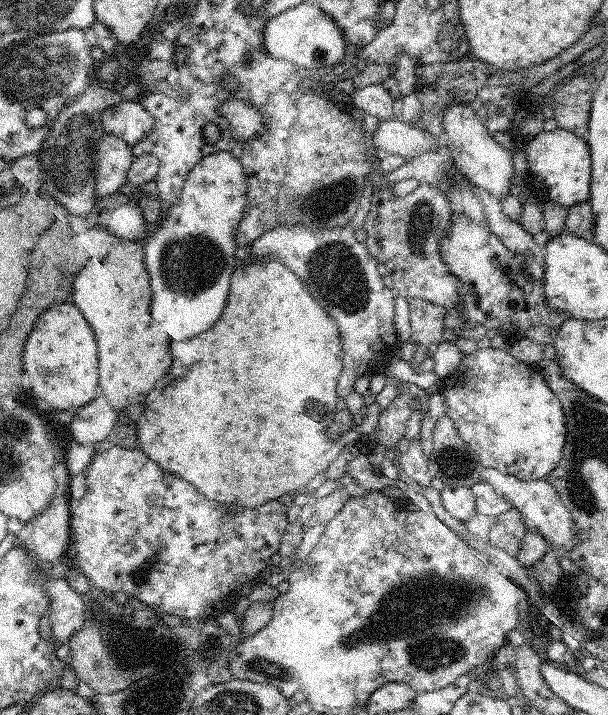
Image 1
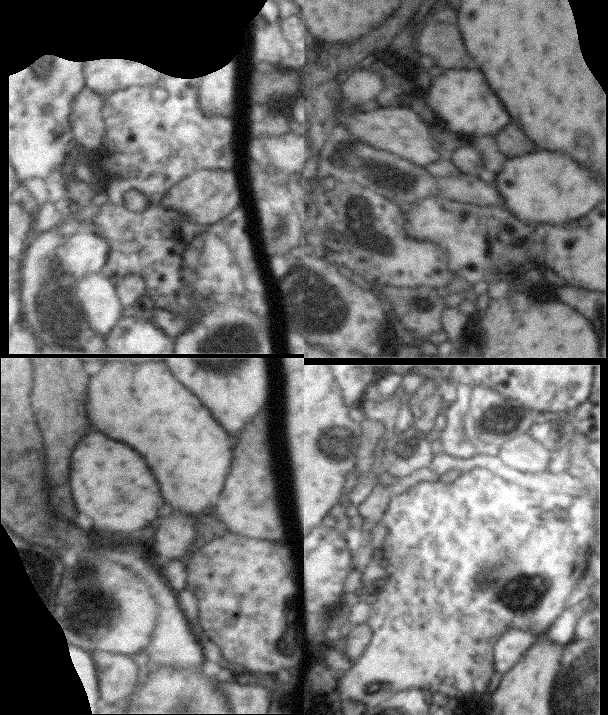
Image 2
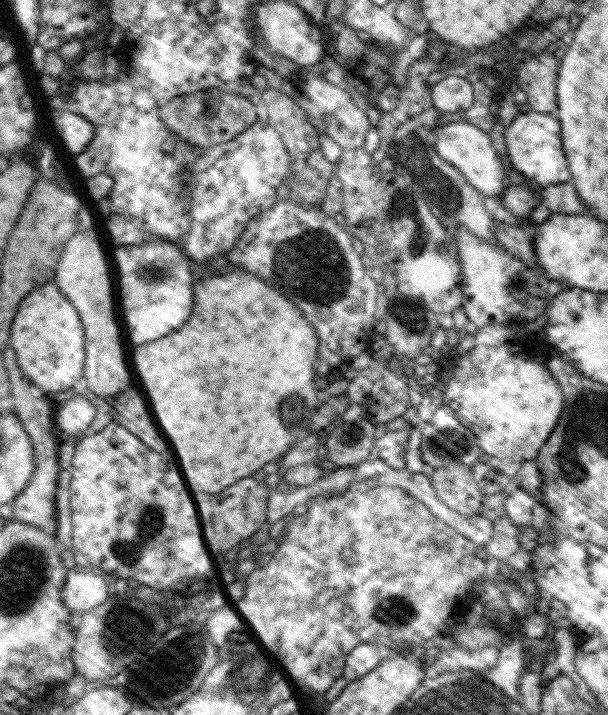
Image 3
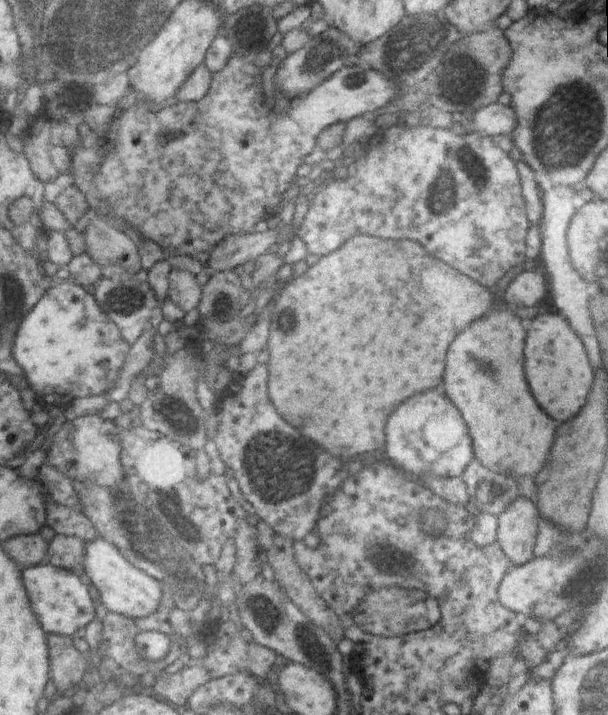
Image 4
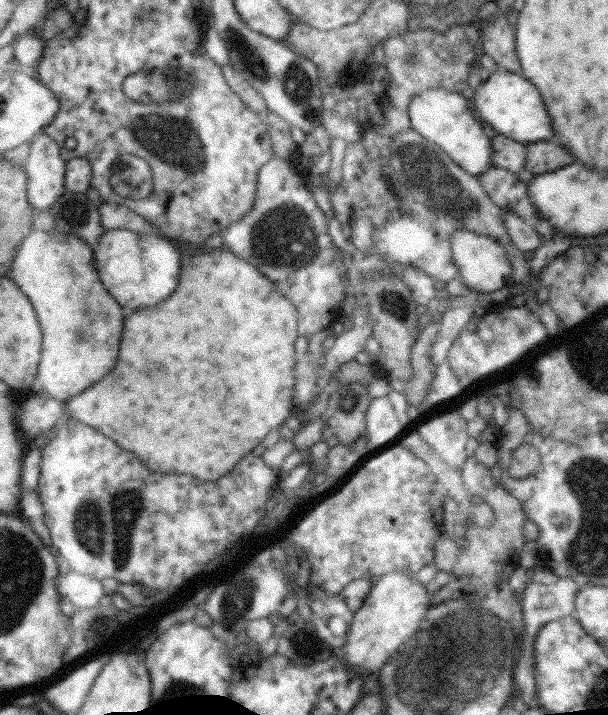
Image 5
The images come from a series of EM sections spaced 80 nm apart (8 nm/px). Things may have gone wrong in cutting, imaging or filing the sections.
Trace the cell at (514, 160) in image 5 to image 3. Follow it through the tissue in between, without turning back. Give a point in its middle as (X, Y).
(520, 199)

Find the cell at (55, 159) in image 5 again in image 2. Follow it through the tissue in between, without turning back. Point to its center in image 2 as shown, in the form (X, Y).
(95, 292)

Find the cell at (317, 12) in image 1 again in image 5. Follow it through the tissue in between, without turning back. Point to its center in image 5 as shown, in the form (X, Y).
(258, 8)

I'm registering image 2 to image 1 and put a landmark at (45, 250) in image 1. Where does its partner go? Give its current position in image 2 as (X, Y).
(44, 398)

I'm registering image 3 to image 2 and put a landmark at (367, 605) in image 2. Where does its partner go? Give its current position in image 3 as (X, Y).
(252, 568)

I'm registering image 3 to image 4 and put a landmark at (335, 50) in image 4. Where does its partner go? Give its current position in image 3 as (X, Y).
(246, 669)

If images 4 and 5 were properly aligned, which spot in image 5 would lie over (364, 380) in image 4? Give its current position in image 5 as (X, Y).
(205, 328)

